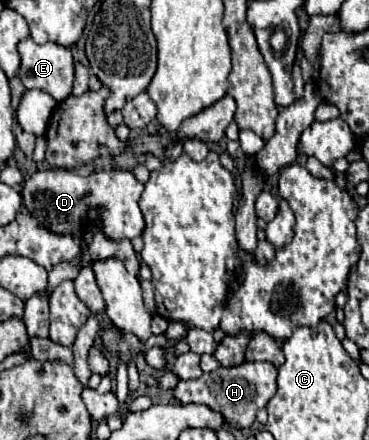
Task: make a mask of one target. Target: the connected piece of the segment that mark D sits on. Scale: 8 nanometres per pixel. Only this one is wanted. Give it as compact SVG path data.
M47 169L35 171L21 183L23 207L49 231L57 235L69 235L73 239L81 237L89 227L91 219L99 223L99 229L111 239L133 239L143 233L145 221L139 211L139 197L143 185L129 173L121 169L107 169L81 177L75 171Z

